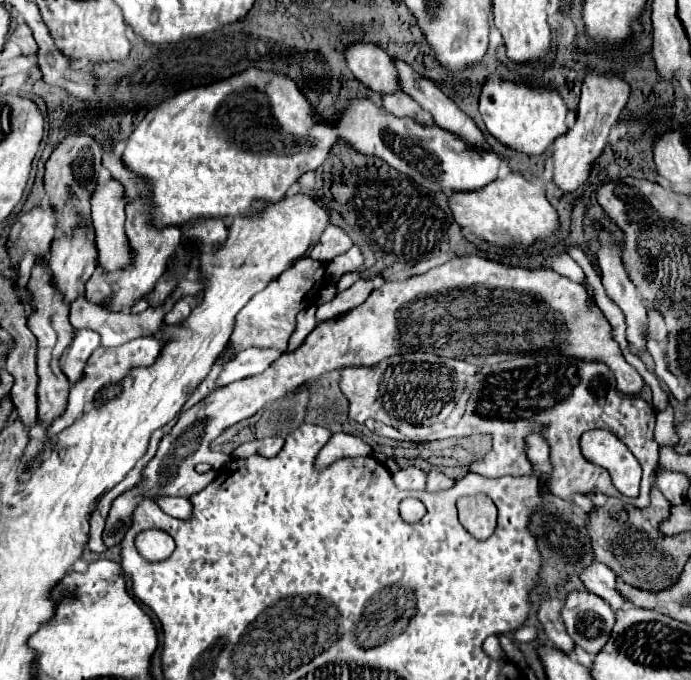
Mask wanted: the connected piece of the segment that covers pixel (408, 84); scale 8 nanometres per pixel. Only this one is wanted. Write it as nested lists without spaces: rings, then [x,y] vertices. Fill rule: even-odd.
[[[395,59],[395,67],[399,69],[399,81],[403,81],[403,91],[433,115],[437,127],[461,137],[471,147],[487,149],[487,141],[475,121],[465,115],[437,85],[433,85],[429,79],[415,75],[415,71],[403,61]]]

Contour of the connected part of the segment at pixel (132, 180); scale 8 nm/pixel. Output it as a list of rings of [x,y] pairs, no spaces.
[[[113,147],[107,149],[103,155],[103,165],[111,171],[113,179],[124,184],[126,197],[131,201],[125,207],[125,233],[131,241],[131,247],[135,249],[135,265],[131,267],[131,271],[123,269],[123,273],[107,273],[103,267],[97,267],[97,271],[91,275],[91,281],[87,281],[85,297],[89,303],[101,305],[111,313],[123,313],[125,309],[129,311],[139,299],[143,299],[147,293],[151,293],[155,289],[155,283],[167,269],[167,261],[169,261],[171,253],[175,253],[175,245],[179,245],[179,227],[166,227],[161,231],[150,227],[148,221],[151,197],[147,197],[147,195],[151,195],[151,189],[143,179],[127,173],[127,169],[123,169],[123,165],[119,165],[119,151],[113,151]]]

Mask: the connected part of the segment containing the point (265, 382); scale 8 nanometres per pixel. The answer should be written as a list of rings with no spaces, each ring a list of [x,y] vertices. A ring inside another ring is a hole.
[[[477,255],[451,259],[451,261],[443,263],[441,267],[427,271],[425,275],[417,275],[417,277],[401,281],[401,283],[383,283],[359,307],[355,307],[335,319],[329,319],[325,323],[319,323],[297,351],[283,353],[261,375],[247,377],[243,381],[235,381],[223,389],[215,389],[203,401],[199,401],[189,411],[185,411],[179,417],[179,421],[173,425],[173,429],[167,433],[167,437],[163,437],[155,457],[149,461],[149,465],[145,469],[145,477],[147,477],[149,485],[139,485],[139,489],[133,489],[133,495],[123,493],[113,501],[111,511],[107,515],[105,531],[103,531],[105,543],[117,545],[123,539],[123,533],[131,525],[131,511],[135,509],[135,505],[141,499],[145,499],[145,497],[153,499],[155,495],[191,497],[193,493],[197,493],[199,489],[209,485],[215,479],[215,475],[199,475],[195,471],[195,465],[203,463],[203,461],[211,461],[211,465],[215,465],[219,469],[219,465],[223,465],[227,461],[221,453],[207,451],[209,443],[215,437],[219,437],[223,429],[231,427],[247,417],[253,417],[265,403],[283,399],[285,395],[297,391],[307,381],[313,381],[329,371],[343,369],[343,367],[357,367],[357,365],[373,367],[387,357],[403,353],[403,349],[419,349],[419,345],[423,345],[423,321],[439,321],[439,349],[443,349],[443,353],[459,353],[459,349],[471,349],[471,345],[507,345],[507,341],[515,341],[515,337],[519,337],[519,355],[539,355],[539,353],[549,351],[549,355],[569,355],[569,357],[585,359],[589,363],[605,363],[617,379],[617,389],[625,395],[637,395],[645,383],[643,383],[641,375],[625,361],[619,343],[611,335],[613,327],[609,325],[609,321],[603,315],[597,315],[597,305],[591,301],[589,295],[593,295],[591,287],[587,293],[585,287],[555,273],[553,269],[531,271],[531,269],[521,269],[521,267],[507,267],[507,265],[477,257]],[[447,291],[449,291],[449,309],[413,309],[411,307],[415,299],[441,297]]]

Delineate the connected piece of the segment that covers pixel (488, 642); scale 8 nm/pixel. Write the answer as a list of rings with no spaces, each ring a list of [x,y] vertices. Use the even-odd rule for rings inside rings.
[[[491,635],[491,637],[485,639],[483,651],[485,651],[491,659],[495,659],[495,661],[505,661],[505,659],[507,659],[507,656],[499,643],[499,639],[497,639],[497,635]]]

